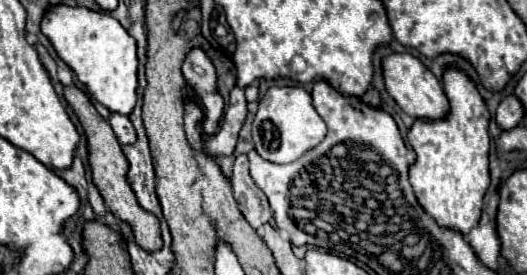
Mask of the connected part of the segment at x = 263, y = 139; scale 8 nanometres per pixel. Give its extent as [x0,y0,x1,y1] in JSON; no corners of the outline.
[252,86,326,164]

